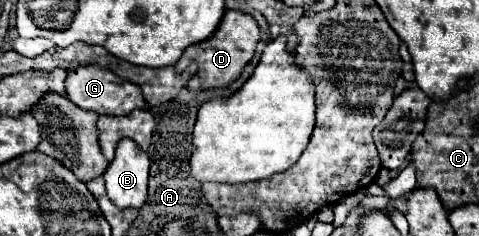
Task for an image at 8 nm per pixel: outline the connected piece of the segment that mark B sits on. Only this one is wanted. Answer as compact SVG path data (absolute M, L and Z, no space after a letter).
M124 138L116 148L116 158L104 172L108 198L120 208L140 210L148 200L148 154L134 144L134 140Z

